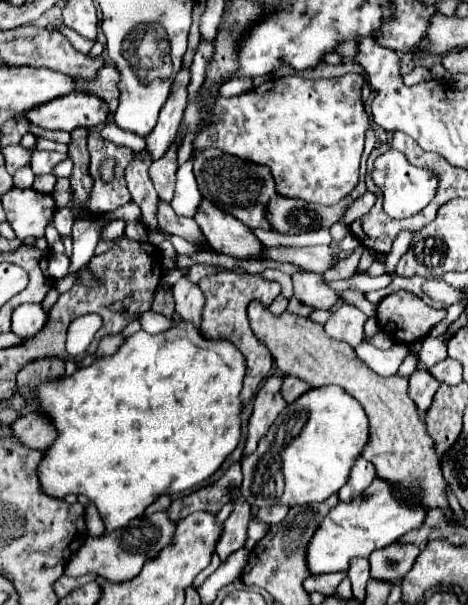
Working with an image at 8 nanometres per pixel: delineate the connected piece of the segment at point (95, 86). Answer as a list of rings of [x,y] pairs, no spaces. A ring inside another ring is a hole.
[[[103,66],[97,72],[97,78],[93,78],[91,82],[85,82],[83,78],[79,78],[75,82],[77,82],[77,90],[79,92],[85,92],[85,94],[91,92],[91,94],[99,96],[101,100],[105,100],[109,104],[111,114],[117,110],[117,104],[119,104],[119,90],[117,90],[119,72],[117,72],[117,68]]]

